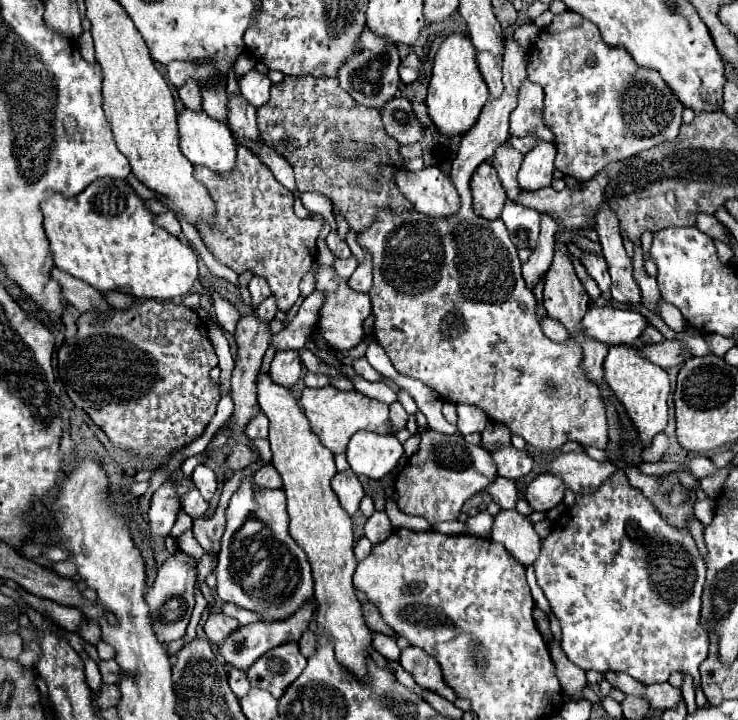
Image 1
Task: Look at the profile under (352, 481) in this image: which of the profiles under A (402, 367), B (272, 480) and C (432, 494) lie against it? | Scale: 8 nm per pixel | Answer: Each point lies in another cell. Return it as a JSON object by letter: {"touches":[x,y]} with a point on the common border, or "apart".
{"A":"apart","B":"apart","C":"apart"}

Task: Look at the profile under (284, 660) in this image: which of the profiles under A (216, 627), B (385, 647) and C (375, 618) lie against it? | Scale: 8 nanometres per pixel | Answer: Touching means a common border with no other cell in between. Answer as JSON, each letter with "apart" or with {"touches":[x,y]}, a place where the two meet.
{"A":"apart","B":"apart","C":"apart"}

